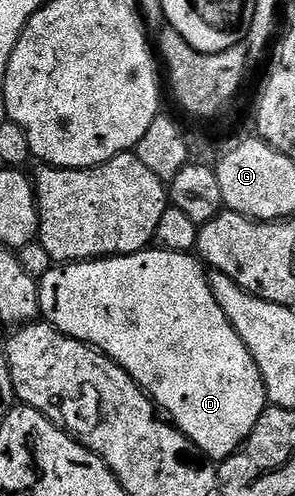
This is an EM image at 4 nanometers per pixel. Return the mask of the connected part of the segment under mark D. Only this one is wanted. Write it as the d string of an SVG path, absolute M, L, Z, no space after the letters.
M149 248L140 250L137 254L122 254L114 258L97 258L90 262L56 264L50 272L46 272L44 278L39 279L40 313L43 321L66 337L94 346L107 358L113 358L167 415L172 425L182 431L205 456L219 464L244 445L250 432L254 432L254 424L258 424L262 412L269 405L269 400L268 394L264 391L264 381L258 372L258 364L254 364L254 356L250 356L246 344L242 344L238 332L234 332L230 320L226 320L226 312L218 308L218 300L214 300L209 275L204 273L206 273L205 267L192 254L179 254L159 248Z

